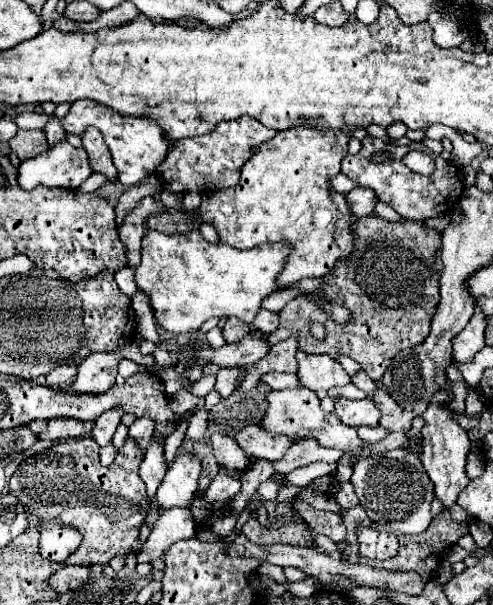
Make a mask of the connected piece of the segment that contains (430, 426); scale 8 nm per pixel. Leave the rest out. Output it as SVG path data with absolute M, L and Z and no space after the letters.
M438 390L430 398L428 408L422 414L424 428L422 428L422 454L420 454L424 470L434 482L434 494L442 500L444 508L450 508L452 504L456 504L456 496L470 482L466 476L466 458L470 450L470 440L466 430L456 422L454 412L444 408L448 402L452 402L452 392L448 390Z

